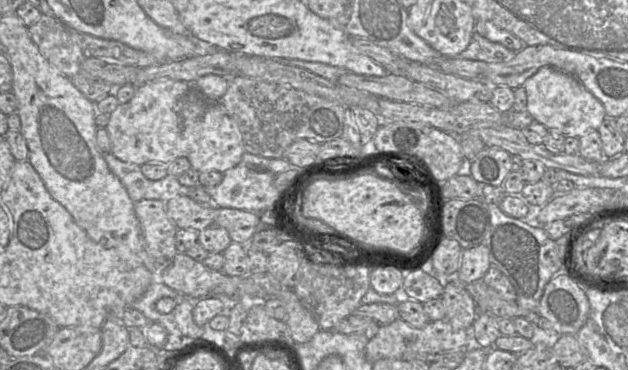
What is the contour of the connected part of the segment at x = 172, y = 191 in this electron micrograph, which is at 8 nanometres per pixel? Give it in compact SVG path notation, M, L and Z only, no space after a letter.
M104 153L103 157L134 203L145 199L167 202L177 196L187 196L192 190L181 185L177 176L167 175L160 180L150 180L143 175L140 165L124 162L112 153Z

